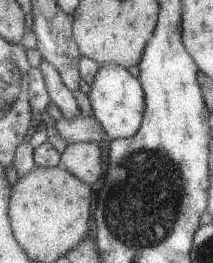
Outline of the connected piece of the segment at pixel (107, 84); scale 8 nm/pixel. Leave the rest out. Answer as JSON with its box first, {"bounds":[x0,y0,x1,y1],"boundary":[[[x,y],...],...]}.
{"bounds":[87,64,145,140],"boundary":[[[103,64],[99,65],[94,80],[89,84],[89,87],[87,98],[90,102],[93,117],[105,130],[106,138],[112,140],[134,136],[141,125],[145,109],[140,81],[123,66]]]}

